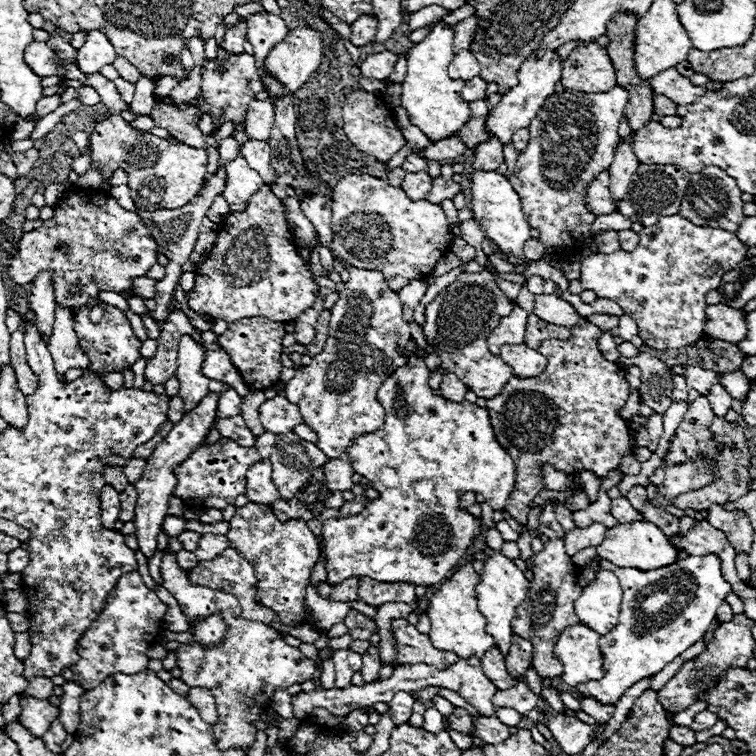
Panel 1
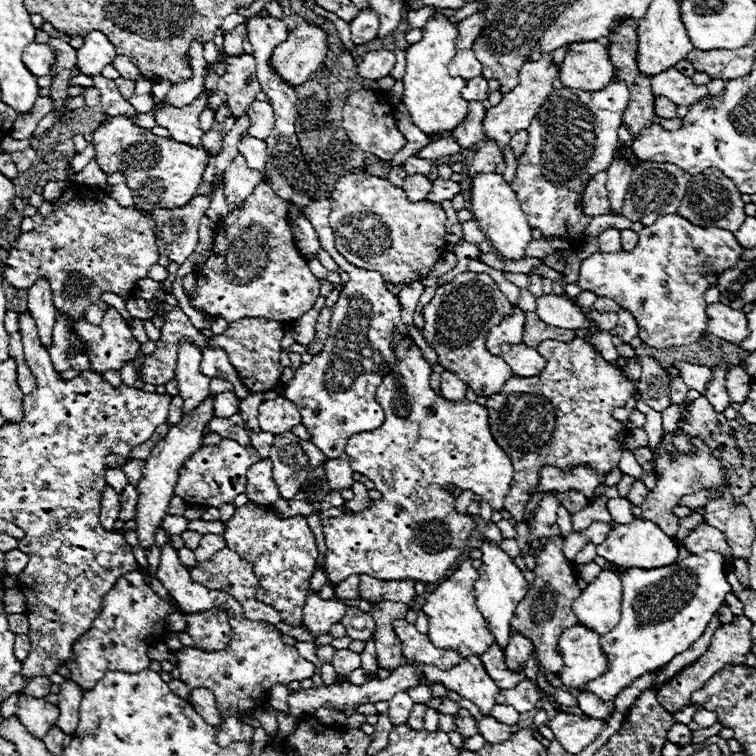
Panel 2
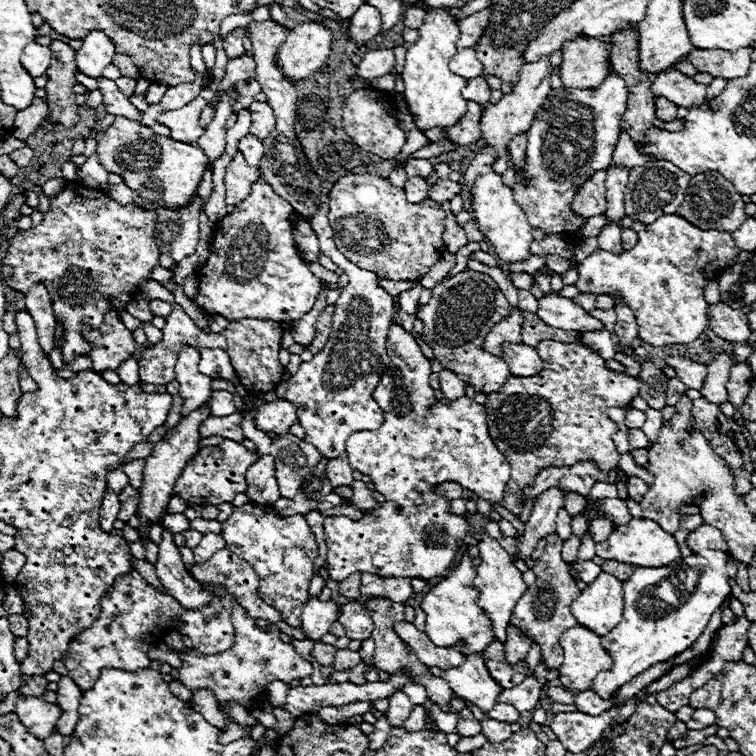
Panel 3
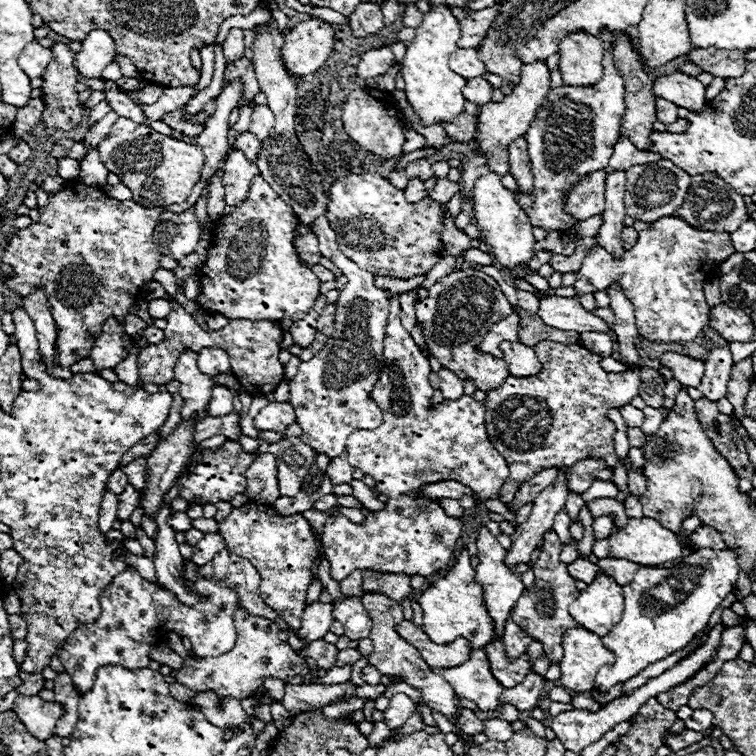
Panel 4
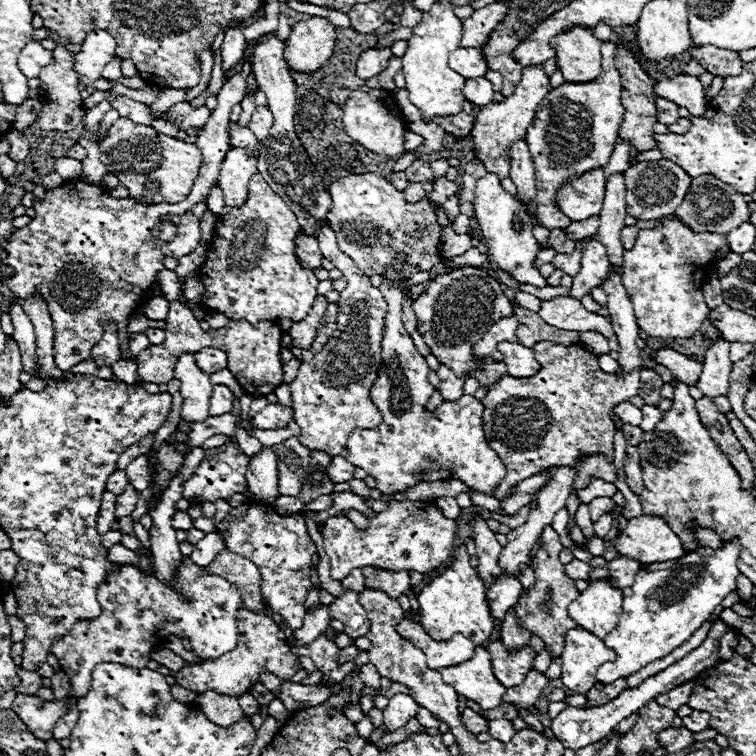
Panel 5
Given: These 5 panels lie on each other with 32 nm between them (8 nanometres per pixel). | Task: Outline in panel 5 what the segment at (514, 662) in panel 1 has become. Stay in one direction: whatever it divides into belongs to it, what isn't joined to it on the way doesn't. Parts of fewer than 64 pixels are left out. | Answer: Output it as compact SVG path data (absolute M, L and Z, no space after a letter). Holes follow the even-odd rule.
M510 608L510 612L504 618L500 640L504 642L504 646L508 648L508 652L516 652L516 648L520 648L520 646L524 646L524 644L530 642L530 634L514 618L514 608Z

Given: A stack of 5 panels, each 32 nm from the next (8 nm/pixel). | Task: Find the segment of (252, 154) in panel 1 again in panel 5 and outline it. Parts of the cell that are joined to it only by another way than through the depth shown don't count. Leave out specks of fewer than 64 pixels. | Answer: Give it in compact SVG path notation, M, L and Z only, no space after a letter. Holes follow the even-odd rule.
M228 124L228 132L230 132L230 144L236 148L242 148L244 152L248 152L248 156L254 156L254 150L258 146L256 136L248 130L248 128L236 128L236 124Z

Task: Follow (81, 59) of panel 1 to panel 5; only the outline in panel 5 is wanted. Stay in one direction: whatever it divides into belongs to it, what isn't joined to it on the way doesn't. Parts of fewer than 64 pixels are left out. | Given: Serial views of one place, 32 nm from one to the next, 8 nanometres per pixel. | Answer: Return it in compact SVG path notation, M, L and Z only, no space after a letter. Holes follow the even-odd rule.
M92 30L82 42L82 50L74 56L74 68L80 74L80 80L86 82L86 94L90 96L92 82L102 76L104 66L116 56L116 42L106 30Z

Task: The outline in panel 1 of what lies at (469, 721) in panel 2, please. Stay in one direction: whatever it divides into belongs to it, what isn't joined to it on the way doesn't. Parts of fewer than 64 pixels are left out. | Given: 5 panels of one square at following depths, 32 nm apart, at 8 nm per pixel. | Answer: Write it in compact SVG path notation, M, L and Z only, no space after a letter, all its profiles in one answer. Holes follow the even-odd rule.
M454 708L452 716L448 716L448 722L450 722L450 726L454 730L458 730L462 734L470 734L472 732L472 716L464 708Z

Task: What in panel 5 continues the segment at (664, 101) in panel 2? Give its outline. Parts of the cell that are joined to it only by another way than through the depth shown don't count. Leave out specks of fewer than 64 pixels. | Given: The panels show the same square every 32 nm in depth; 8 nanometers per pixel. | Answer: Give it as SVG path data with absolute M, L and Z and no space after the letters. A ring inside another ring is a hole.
M658 98L656 100L656 110L658 110L658 122L662 122L662 124L674 124L680 116L678 116L678 106L676 104L672 104L672 102L668 102L668 100L664 100L664 98Z

